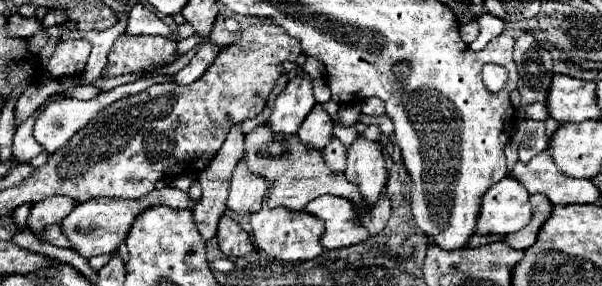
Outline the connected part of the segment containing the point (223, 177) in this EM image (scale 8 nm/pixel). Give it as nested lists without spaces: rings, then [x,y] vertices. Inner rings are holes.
[[[235,124],[229,134],[227,140],[223,142],[221,150],[217,152],[217,156],[211,160],[211,164],[199,174],[199,184],[203,188],[203,198],[197,202],[197,206],[193,208],[195,212],[195,222],[199,226],[201,236],[207,240],[213,238],[213,234],[217,232],[217,222],[221,218],[221,214],[227,208],[227,194],[229,194],[229,180],[231,180],[231,172],[237,164],[237,160],[243,156],[243,132],[241,132],[241,124]]]

